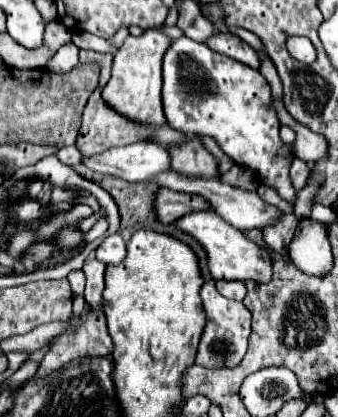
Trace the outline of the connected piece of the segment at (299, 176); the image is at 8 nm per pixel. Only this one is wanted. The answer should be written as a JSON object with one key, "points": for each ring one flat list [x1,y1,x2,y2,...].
{"points":[[296,159,296,161,292,163,292,167,290,167,290,179,292,179,292,185,294,185,298,191,300,191,300,187,306,183,308,175,310,175,308,163]]}

